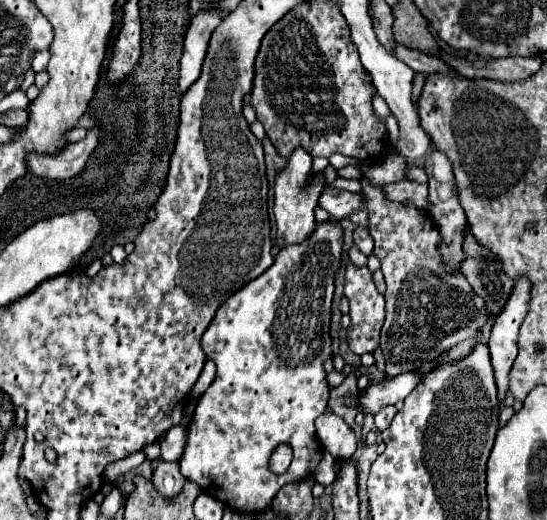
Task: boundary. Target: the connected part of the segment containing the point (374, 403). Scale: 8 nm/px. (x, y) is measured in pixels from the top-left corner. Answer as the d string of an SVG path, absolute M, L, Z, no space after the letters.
M402 373L394 379L386 379L382 385L370 387L366 395L360 399L354 399L352 395L346 397L348 405L366 407L368 413L376 413L382 405L394 405L398 401L404 401L424 379L424 373Z

